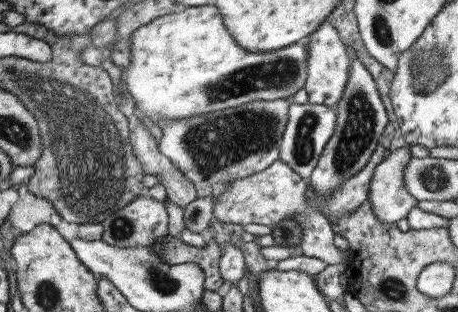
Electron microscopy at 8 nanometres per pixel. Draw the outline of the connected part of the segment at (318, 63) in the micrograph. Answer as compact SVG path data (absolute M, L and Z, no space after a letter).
M327 19L315 32L311 32L304 42L307 45L307 49L309 49L307 82L305 82L308 102L334 107L343 98L345 86L349 82L351 59L347 55L347 45L341 40L339 31Z

